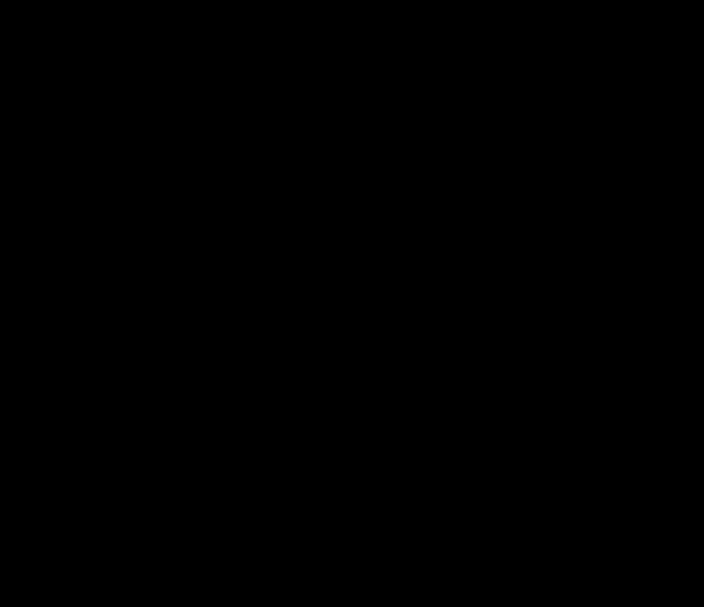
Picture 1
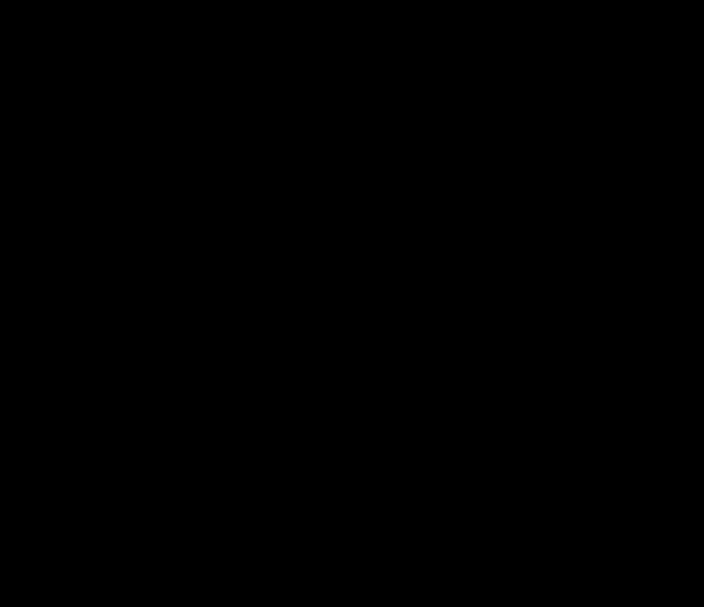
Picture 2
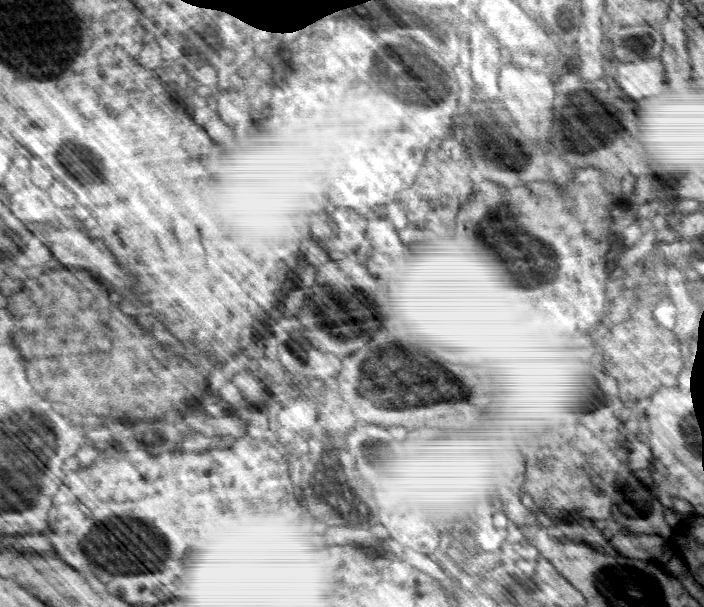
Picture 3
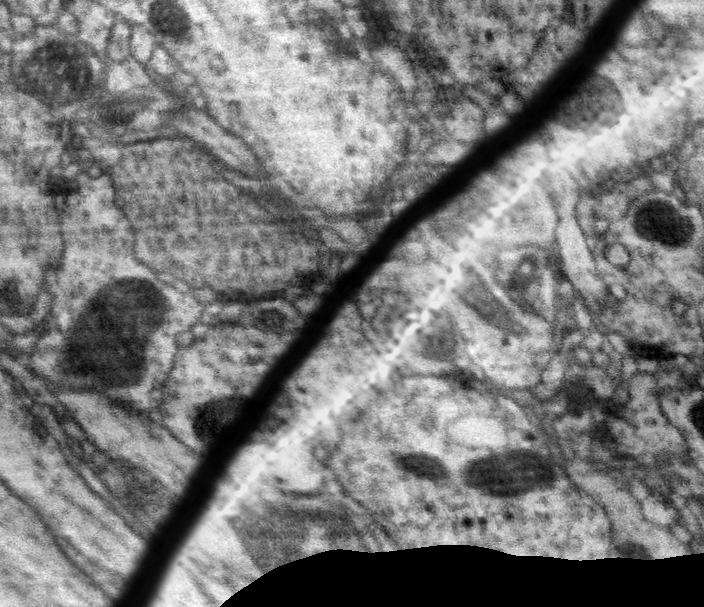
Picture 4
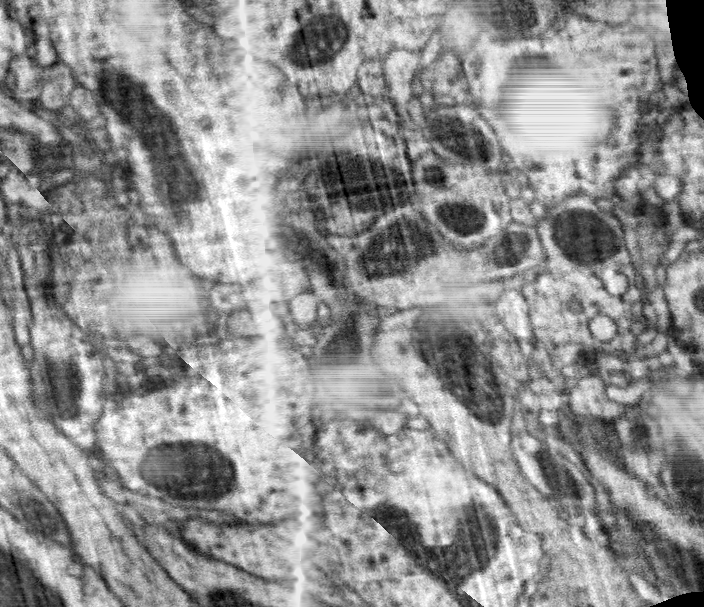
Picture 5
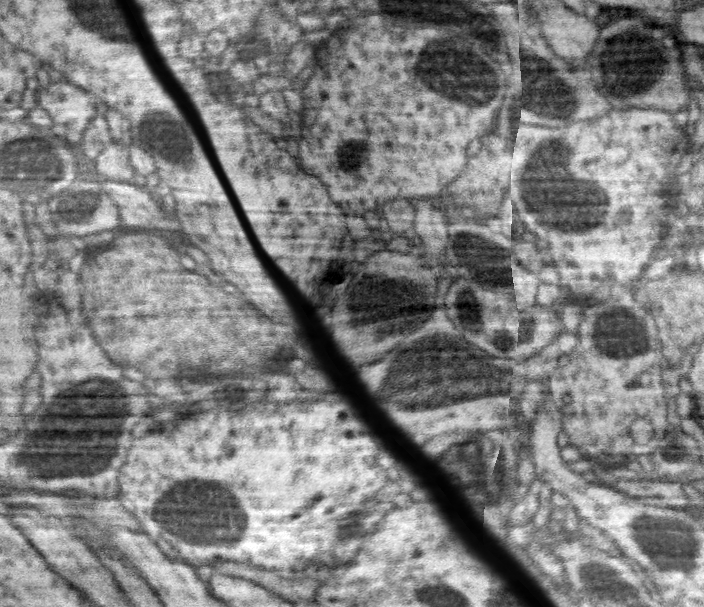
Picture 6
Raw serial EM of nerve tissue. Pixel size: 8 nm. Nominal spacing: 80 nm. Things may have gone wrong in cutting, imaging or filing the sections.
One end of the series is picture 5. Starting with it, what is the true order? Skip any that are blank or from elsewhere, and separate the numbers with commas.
5, 6, 3, 4

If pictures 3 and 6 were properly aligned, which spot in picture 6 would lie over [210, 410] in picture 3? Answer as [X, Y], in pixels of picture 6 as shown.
[302, 360]

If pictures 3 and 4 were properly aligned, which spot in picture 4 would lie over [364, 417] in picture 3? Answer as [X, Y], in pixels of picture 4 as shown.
[436, 263]

